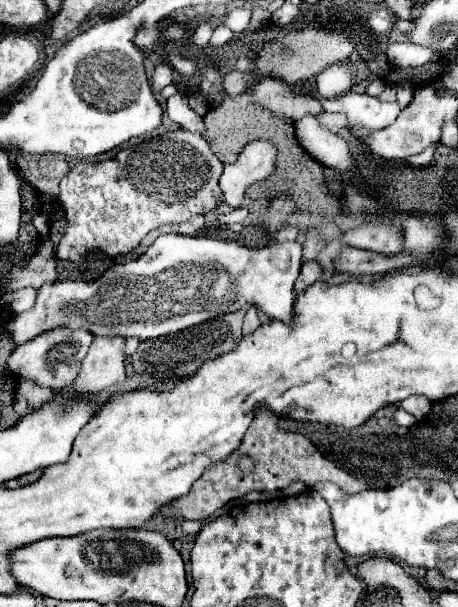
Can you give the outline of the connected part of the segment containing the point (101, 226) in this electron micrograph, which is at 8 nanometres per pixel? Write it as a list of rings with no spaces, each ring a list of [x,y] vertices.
[[[188,130],[166,132],[154,136],[146,142],[122,148],[114,158],[102,162],[78,162],[74,170],[70,170],[60,180],[60,196],[58,202],[64,208],[66,220],[70,222],[66,234],[56,250],[60,260],[70,260],[84,271],[86,269],[85,256],[94,250],[108,254],[110,258],[122,256],[132,252],[142,238],[164,224],[180,224],[196,214],[214,212],[222,204],[222,190],[218,186],[218,178],[222,174],[222,162],[210,150],[208,142],[192,134]]]

